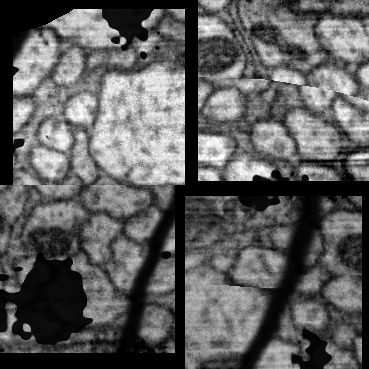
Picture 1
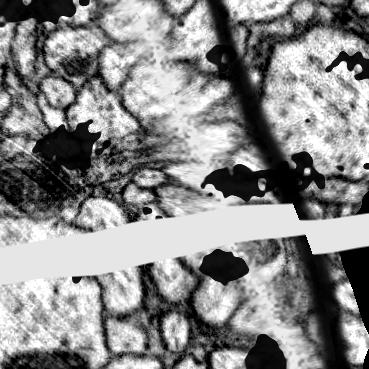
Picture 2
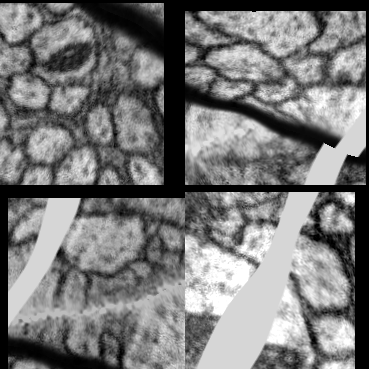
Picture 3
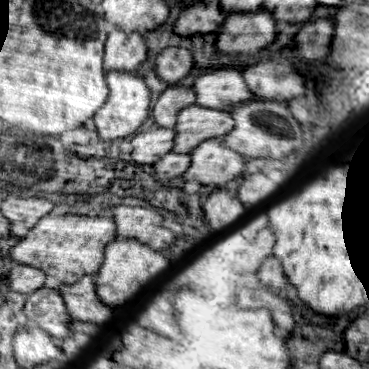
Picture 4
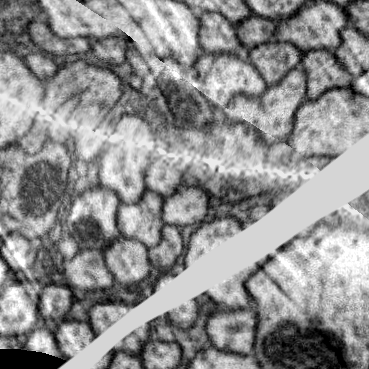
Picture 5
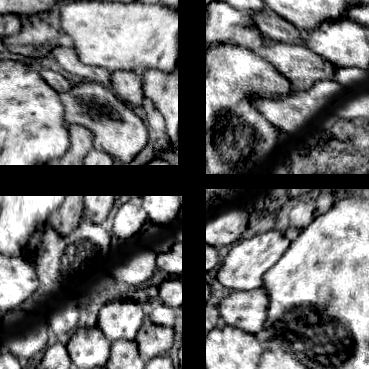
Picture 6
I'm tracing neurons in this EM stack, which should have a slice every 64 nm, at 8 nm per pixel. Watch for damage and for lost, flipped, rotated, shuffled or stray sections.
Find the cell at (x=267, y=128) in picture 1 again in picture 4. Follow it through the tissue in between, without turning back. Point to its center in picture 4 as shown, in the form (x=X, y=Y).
(x=313, y=40)

